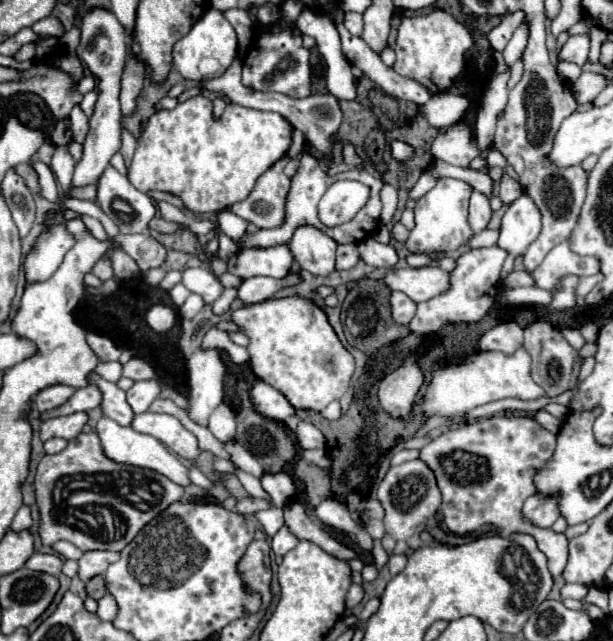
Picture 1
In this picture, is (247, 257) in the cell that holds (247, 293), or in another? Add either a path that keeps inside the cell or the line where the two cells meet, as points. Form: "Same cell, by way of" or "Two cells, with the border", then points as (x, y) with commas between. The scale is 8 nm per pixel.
Two cells, with the border (243, 279), (253, 278), (254, 276), (269, 276), (272, 278), (282, 279), (285, 278), (289, 273), (291, 273)

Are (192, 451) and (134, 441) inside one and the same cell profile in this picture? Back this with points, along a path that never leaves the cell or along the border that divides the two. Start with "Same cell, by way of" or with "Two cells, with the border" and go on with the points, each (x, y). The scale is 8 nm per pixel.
Two cells, with the border (131, 426), (136, 432), (143, 432), (145, 435), (154, 436), (154, 438), (160, 440), (164, 446), (167, 446), (186, 463)

